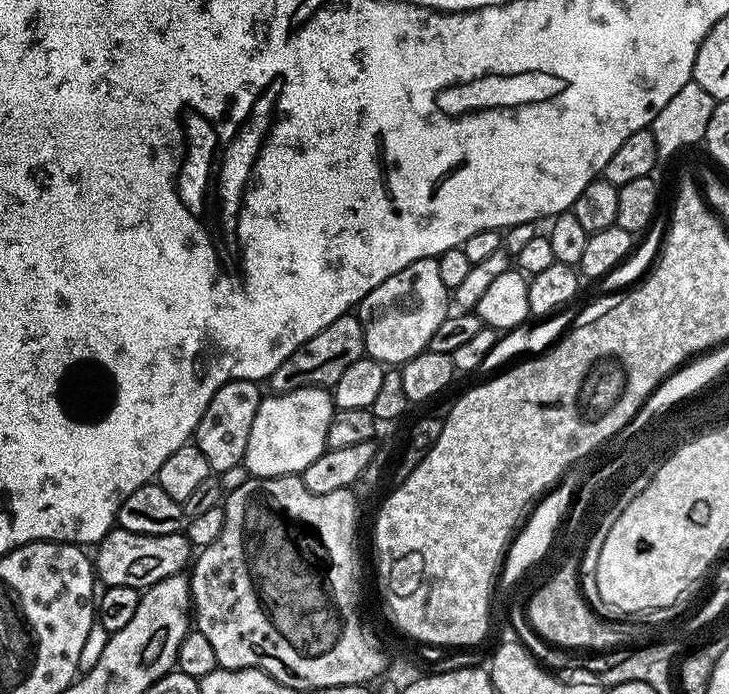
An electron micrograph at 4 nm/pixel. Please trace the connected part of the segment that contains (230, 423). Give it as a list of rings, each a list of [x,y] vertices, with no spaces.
[[[255,379],[231,380],[212,395],[194,433],[194,443],[202,450],[209,469],[219,474],[230,470],[230,466],[243,464],[246,442],[250,442],[250,426],[254,426],[254,414],[262,399],[262,391]]]

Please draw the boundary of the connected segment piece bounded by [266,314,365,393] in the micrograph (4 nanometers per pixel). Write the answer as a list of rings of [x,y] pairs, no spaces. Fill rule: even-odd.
[[[338,314],[333,320],[329,320],[324,328],[318,330],[318,334],[309,336],[288,356],[280,361],[280,364],[272,369],[266,377],[273,393],[289,392],[290,390],[302,390],[303,388],[327,388],[342,378],[342,373],[349,368],[358,358],[365,355],[364,331],[359,315]]]

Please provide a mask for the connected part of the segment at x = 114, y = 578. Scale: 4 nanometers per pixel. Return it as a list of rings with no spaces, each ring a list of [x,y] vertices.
[[[114,526],[100,539],[99,544],[95,545],[94,571],[101,585],[130,586],[143,590],[162,578],[181,575],[189,567],[193,556],[192,543],[183,531],[151,536],[134,534],[130,530]]]

